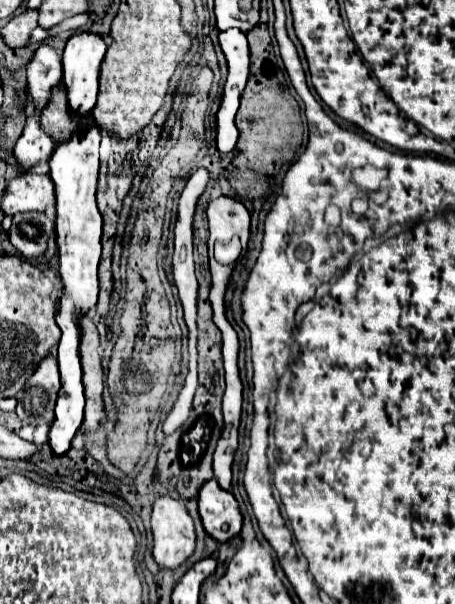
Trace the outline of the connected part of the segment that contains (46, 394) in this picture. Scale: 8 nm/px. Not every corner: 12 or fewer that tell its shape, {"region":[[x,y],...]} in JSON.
{"region":[[54,353],[16,395],[22,423],[52,423],[60,371]]}

